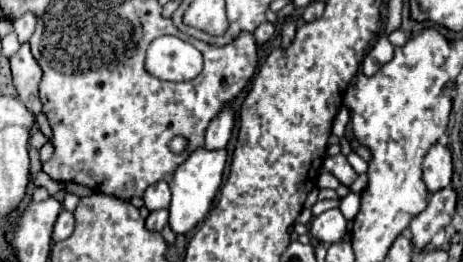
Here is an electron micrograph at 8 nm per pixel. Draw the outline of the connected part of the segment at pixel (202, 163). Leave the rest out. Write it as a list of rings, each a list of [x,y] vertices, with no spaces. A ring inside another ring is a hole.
[[[199,148],[177,168],[173,180],[169,182],[171,192],[173,192],[171,206],[169,206],[169,226],[175,234],[187,234],[207,216],[213,204],[213,198],[221,186],[221,180],[223,180],[225,162],[227,162],[225,150],[211,152],[211,150]]]

